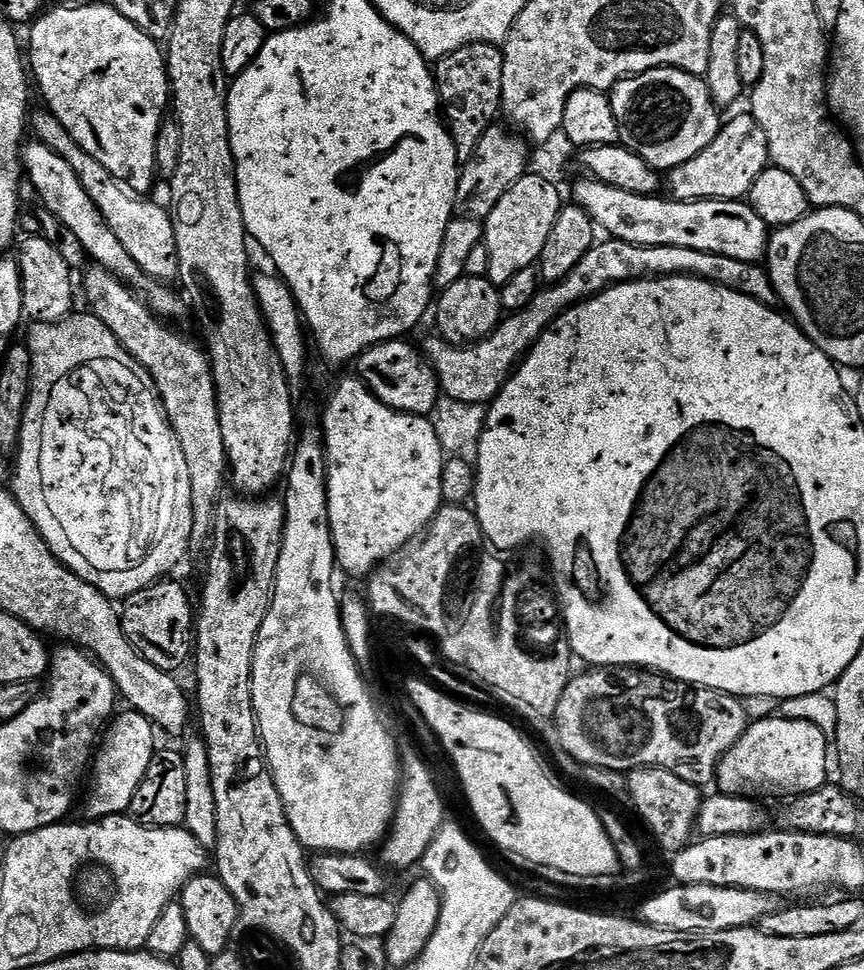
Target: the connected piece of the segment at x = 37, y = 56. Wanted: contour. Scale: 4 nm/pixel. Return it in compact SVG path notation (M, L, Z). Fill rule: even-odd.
M104 2L104 4L76 4L73 8L52 8L49 12L48 10L49 8L43 14L36 16L34 23L31 25L32 33L29 34L28 40L26 36L26 48L30 53L30 72L34 77L35 87L36 84L40 87L40 92L44 95L45 102L48 103L45 104L47 111L51 112L54 118L58 118L58 122L62 122L62 126L66 126L66 130L74 138L74 142L78 142L78 146L82 150L86 150L86 154L90 154L90 158L102 162L102 166L106 166L106 170L110 170L110 174L114 174L114 178L118 178L121 184L133 188L135 192L141 194L151 193L152 183L158 180L156 139L158 138L160 125L166 119L164 108L166 112L170 104L166 56L161 45L159 48L152 41L155 39L149 33L138 30L138 26L134 26L134 22L130 17L118 14L118 10L108 2Z

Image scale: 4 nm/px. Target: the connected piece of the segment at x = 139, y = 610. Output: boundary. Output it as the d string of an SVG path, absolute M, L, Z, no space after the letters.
M172 578L161 579L132 596L125 596L119 614L122 630L134 650L162 671L175 673L187 660L189 663L194 652L194 600L178 581L168 579Z

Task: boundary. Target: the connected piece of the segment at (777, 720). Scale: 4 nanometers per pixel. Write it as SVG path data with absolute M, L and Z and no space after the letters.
M779 714L771 720L753 720L734 746L720 759L715 787L726 796L765 798L789 792L795 798L829 783L830 740L809 721L784 720Z

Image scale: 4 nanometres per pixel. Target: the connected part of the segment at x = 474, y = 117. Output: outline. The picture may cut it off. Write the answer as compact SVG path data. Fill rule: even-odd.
M467 44L465 48L454 50L435 65L436 90L440 93L443 119L456 147L457 161L463 162L472 158L482 134L493 127L495 120L492 119L501 111L503 61L504 53L495 44Z

